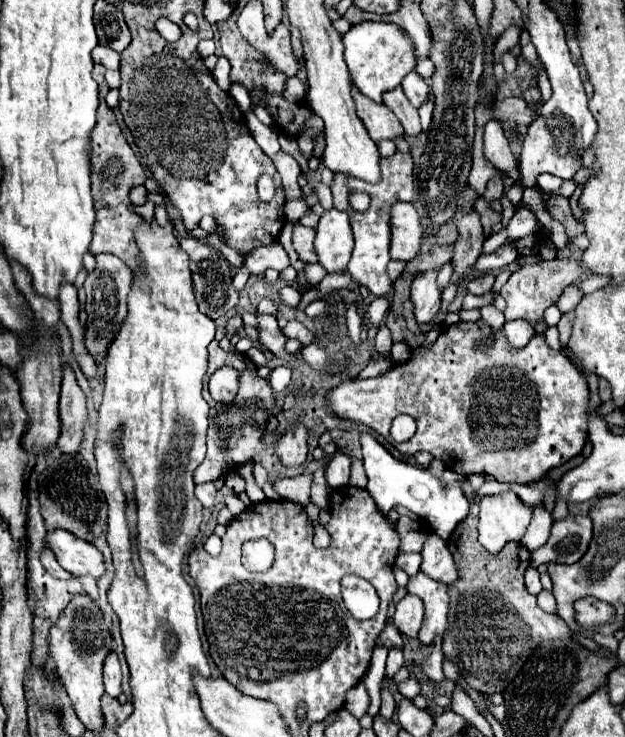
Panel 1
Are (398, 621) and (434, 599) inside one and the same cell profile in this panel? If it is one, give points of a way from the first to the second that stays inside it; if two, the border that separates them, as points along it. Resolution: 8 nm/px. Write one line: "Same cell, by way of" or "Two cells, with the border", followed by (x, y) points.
Two cells, with the border (408, 592), (411, 595), (416, 595), (417, 597), (419, 597), (419, 599), (424, 603), (423, 624), (421, 625), (419, 632), (417, 633), (416, 639)

